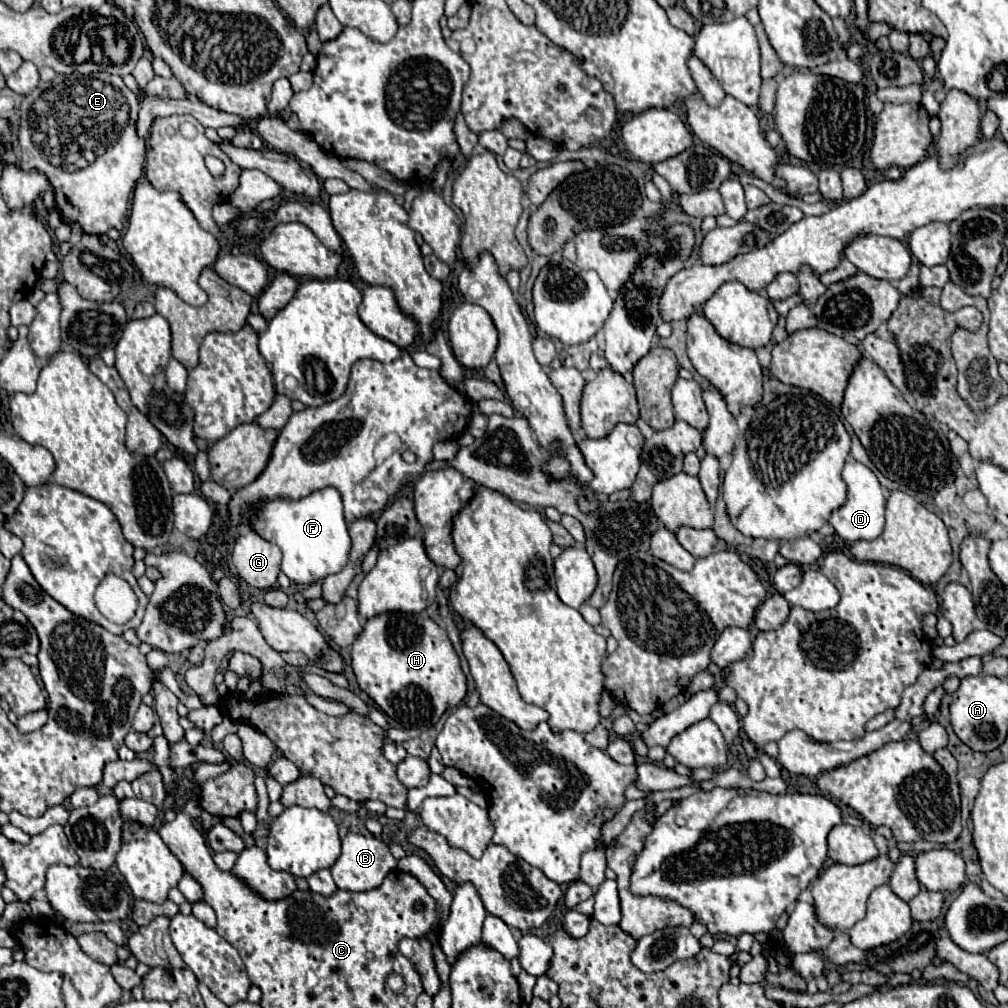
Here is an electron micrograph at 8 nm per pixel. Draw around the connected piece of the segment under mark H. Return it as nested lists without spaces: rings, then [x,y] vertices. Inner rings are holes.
[[[385,612],[369,618],[351,646],[351,666],[359,688],[399,726],[425,730],[425,706],[445,712],[461,704],[467,680],[445,630],[431,618]]]

